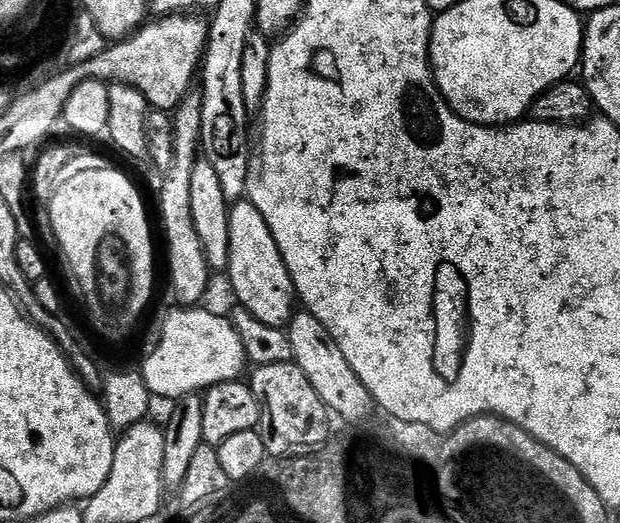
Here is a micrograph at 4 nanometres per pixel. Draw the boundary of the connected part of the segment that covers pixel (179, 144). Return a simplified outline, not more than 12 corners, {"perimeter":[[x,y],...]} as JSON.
{"perimeter":[[202,97],[172,113],[174,153],[158,212],[170,284],[194,306],[210,284],[192,222],[192,166],[202,146]]}

